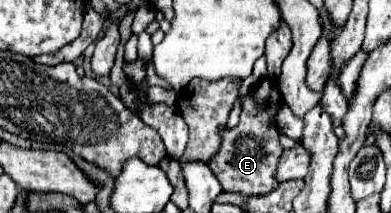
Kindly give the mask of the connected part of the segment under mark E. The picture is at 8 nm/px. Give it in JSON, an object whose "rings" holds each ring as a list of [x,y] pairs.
{"rings":[[[270,77],[262,79],[254,91],[242,97],[240,121],[236,127],[222,127],[222,147],[218,155],[210,159],[208,167],[214,171],[224,191],[236,191],[244,197],[268,195],[280,183],[274,179],[274,171],[278,169],[278,159],[284,151],[280,145],[280,131],[276,127],[276,115],[284,107],[282,93],[278,93],[278,83]]]}

